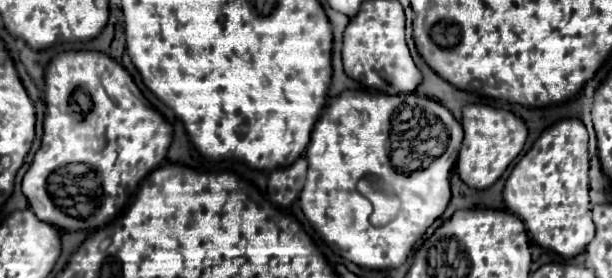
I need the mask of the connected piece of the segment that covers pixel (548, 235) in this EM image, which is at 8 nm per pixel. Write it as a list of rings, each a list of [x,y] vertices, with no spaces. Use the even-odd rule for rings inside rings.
[[[569,118],[560,121],[545,129],[543,134],[537,138],[533,148],[515,164],[511,170],[505,190],[503,190],[503,200],[507,208],[517,214],[523,224],[527,224],[527,232],[531,238],[543,246],[559,252],[565,258],[573,258],[585,250],[585,246],[593,240],[595,236],[595,226],[591,220],[591,204],[589,204],[589,156],[587,156],[587,128],[579,118]]]

